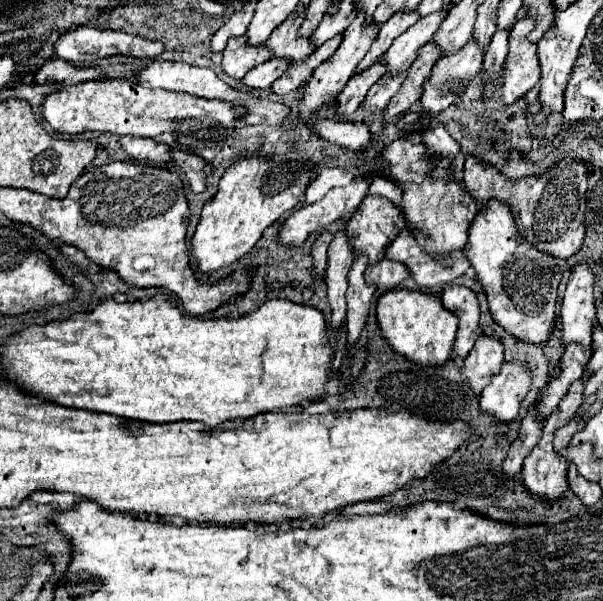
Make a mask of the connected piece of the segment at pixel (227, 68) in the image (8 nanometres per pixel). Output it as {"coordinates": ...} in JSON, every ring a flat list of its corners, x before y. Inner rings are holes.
{"coordinates":[[240,36,240,38,230,38,228,46,224,50,224,60,222,60,222,68,228,76,236,76,238,80,242,80,242,76,252,70,254,66,266,62,272,58,272,52,268,52,268,48,264,48,264,44,252,46,248,44,248,36]]}

